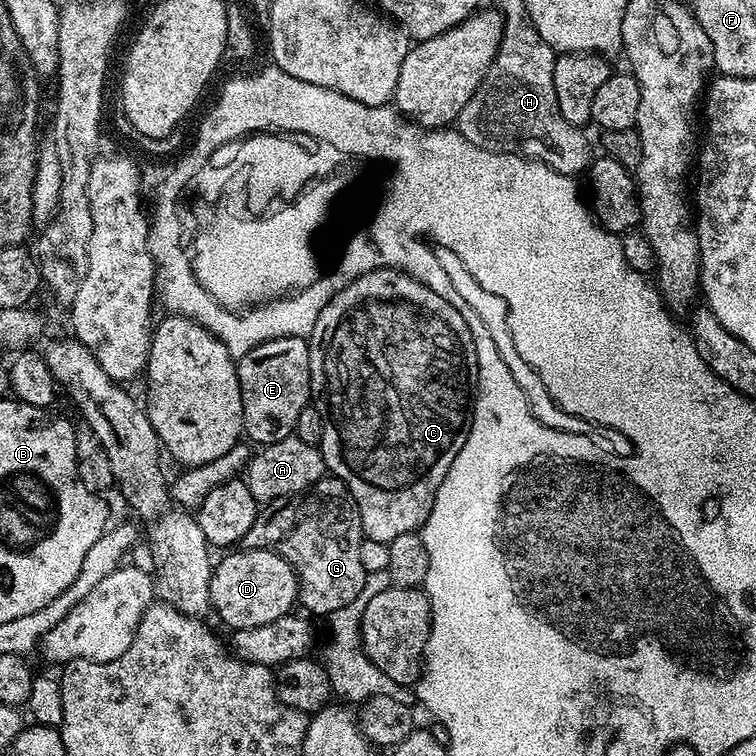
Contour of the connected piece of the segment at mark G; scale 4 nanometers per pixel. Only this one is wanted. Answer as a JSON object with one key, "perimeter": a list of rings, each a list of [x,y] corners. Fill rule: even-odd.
{"perimeter":[[[325,475],[312,485],[308,498],[308,509],[305,512],[303,509],[290,534],[278,545],[278,555],[291,566],[296,576],[298,600],[301,605],[304,603],[303,611],[313,617],[327,618],[342,610],[342,606],[350,606],[350,602],[362,594],[366,537],[360,521],[360,507],[337,476]]]}

